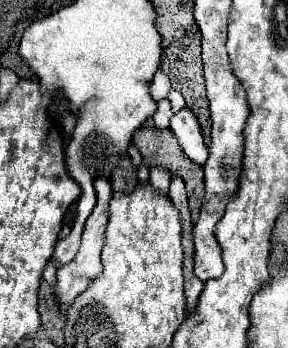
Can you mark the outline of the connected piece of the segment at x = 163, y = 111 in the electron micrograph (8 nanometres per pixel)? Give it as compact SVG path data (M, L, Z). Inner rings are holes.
M169 99L157 101L157 111L155 111L155 115L153 115L155 127L157 127L157 129L167 129L171 117L173 117L173 111L171 111L171 105L169 105Z

